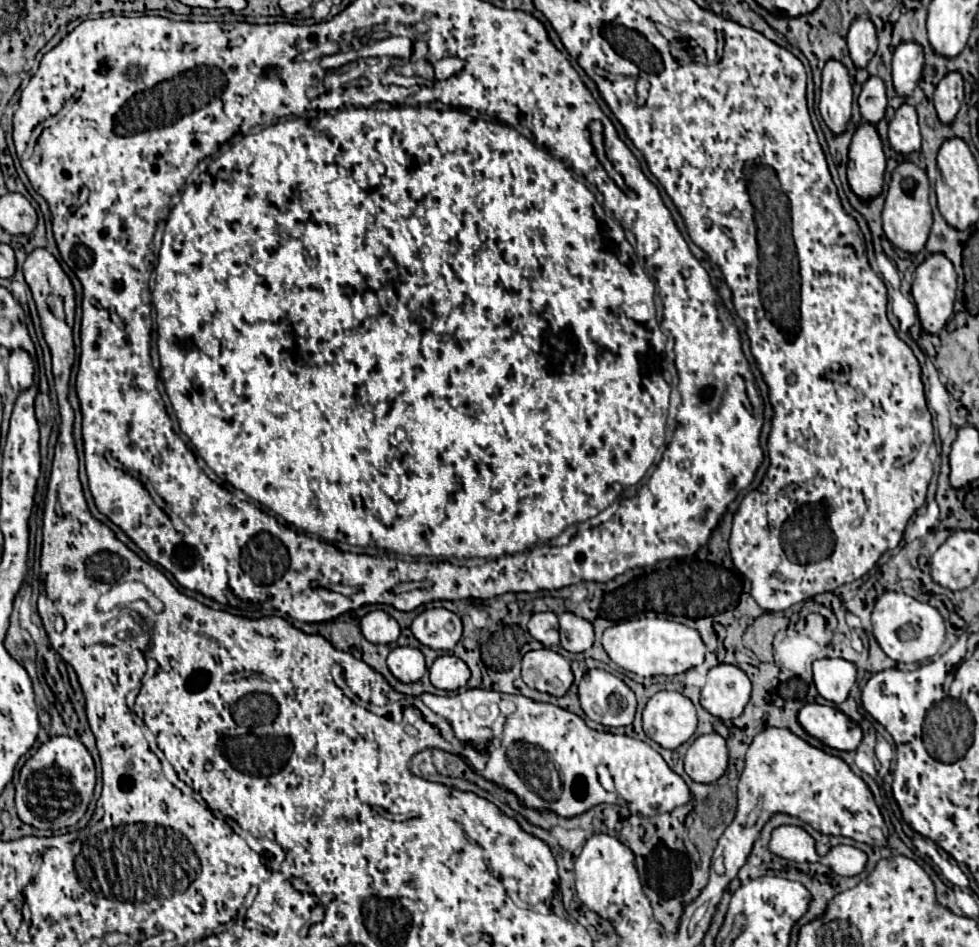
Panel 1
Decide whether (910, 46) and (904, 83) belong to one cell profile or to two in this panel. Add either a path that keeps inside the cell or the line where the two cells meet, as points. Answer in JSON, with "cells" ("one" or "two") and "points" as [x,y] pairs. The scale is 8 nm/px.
{"cells":"one","points":[[902,80]]}

